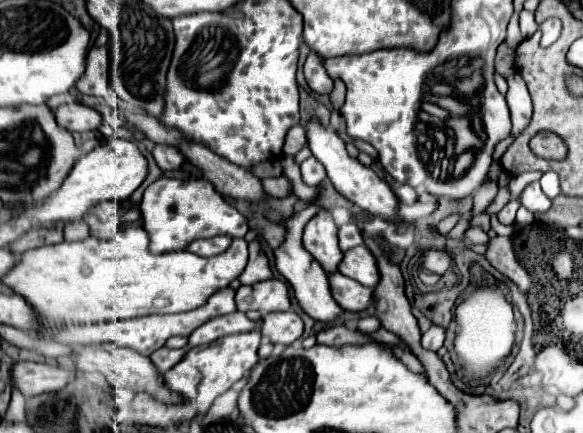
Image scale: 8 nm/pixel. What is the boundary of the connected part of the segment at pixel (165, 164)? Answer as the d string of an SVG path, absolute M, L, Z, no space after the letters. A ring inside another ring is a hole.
M156 145L152 155L154 155L154 159L162 171L176 171L186 161L184 155L180 155L174 147L166 147L166 145Z

